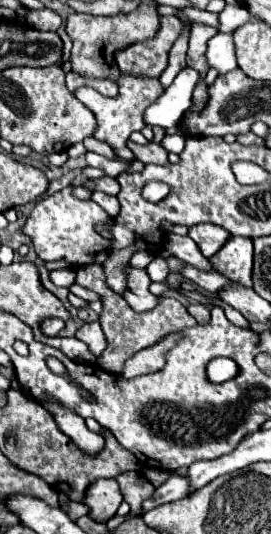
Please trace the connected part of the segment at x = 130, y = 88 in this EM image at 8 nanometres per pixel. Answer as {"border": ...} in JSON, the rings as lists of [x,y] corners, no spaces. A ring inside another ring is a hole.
{"border":[[[122,73],[122,77],[118,79],[118,87],[120,87],[120,93],[118,97],[110,99],[110,97],[104,97],[100,95],[98,91],[90,89],[90,87],[80,87],[76,91],[76,97],[80,103],[84,103],[96,117],[96,131],[94,131],[94,137],[108,143],[116,155],[120,159],[126,159],[126,161],[133,161],[135,159],[134,154],[128,149],[128,137],[130,133],[134,131],[141,131],[145,126],[141,126],[141,116],[143,116],[146,107],[150,107],[152,103],[156,103],[156,99],[164,93],[162,85],[158,79],[148,79],[148,77],[134,77],[134,75],[126,75]]]}

